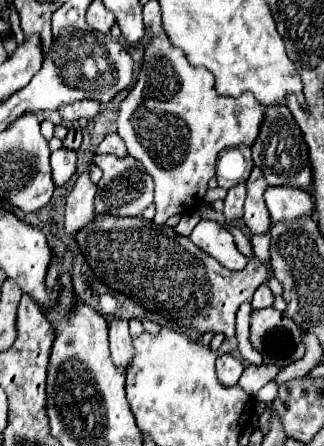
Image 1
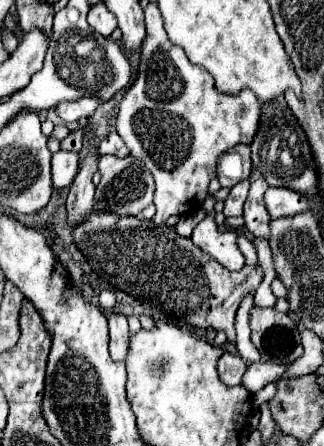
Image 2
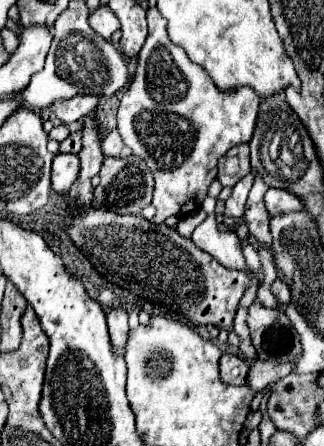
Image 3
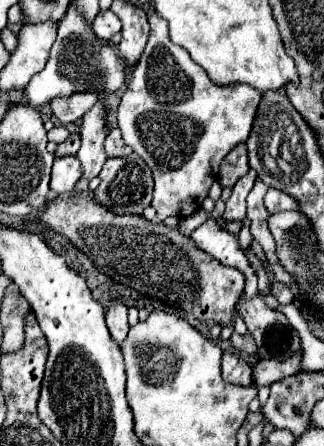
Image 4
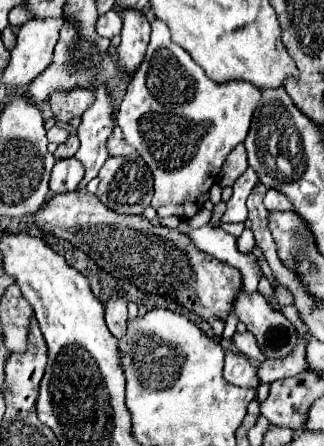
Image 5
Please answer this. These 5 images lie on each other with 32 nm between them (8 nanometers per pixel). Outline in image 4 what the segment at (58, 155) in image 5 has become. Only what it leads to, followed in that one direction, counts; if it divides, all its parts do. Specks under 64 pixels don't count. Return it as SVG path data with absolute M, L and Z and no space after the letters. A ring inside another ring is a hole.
M79 133L71 134L66 141L58 145L55 156L61 157L66 155L76 155L80 146L81 141Z

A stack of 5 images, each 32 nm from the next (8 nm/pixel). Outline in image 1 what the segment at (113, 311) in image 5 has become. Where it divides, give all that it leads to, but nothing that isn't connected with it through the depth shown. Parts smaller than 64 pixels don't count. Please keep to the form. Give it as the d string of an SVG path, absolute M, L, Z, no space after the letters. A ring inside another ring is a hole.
M124 318L110 320L110 354L114 364L124 368L132 358L132 338L128 334L128 320Z

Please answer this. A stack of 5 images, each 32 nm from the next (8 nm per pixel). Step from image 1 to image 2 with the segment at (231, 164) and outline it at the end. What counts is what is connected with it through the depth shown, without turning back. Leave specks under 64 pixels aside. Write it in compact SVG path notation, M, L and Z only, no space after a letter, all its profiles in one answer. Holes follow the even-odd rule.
M232 148L224 156L220 156L220 160L218 160L218 180L220 180L222 186L226 184L226 188L232 188L240 180L244 180L242 170L244 170L244 160L242 160L238 148Z

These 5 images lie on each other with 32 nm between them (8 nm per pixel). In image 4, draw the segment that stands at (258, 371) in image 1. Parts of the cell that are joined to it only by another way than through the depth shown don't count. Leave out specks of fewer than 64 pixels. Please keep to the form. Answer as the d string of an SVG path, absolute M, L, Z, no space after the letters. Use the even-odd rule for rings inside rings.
M302 348L294 352L288 360L260 360L254 366L254 376L256 376L256 388L260 386L270 386L276 380L282 380L286 376L298 374L302 368Z

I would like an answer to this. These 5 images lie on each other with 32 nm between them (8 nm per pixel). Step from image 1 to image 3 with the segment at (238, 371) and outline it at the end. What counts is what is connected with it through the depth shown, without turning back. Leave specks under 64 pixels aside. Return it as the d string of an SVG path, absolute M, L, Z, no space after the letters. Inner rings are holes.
M222 354L222 360L220 360L220 376L222 376L222 380L226 384L244 386L246 384L246 378L248 378L248 370L250 370L250 364L242 356Z

